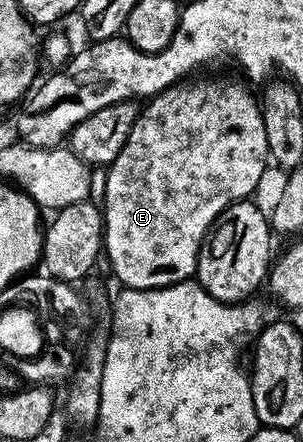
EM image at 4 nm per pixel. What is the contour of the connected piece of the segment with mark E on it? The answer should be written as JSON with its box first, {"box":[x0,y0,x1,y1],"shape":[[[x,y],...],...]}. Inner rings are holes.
{"box":[100,80,270,289],"shape":[[[241,80],[238,81],[198,81],[195,85],[179,83],[149,98],[132,127],[132,135],[128,135],[128,143],[124,143],[120,155],[116,155],[114,162],[105,170],[106,186],[102,189],[102,201],[100,200],[104,257],[110,260],[111,271],[123,281],[121,284],[125,288],[163,289],[181,281],[191,280],[198,267],[198,252],[202,246],[202,240],[206,238],[206,232],[210,230],[214,220],[235,201],[249,198],[250,192],[261,183],[262,176],[266,173],[270,152],[268,151],[268,139],[264,135],[264,119],[260,101],[255,94],[253,97],[245,89],[247,86]]]}

